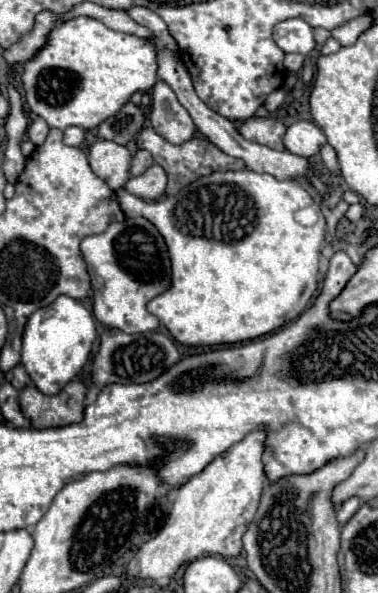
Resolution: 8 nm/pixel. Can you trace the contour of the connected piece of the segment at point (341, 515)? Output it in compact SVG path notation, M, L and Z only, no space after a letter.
M349 498L349 500L345 500L345 502L341 504L341 508L337 510L337 522L339 522L339 526L343 526L345 522L349 522L349 518L359 510L359 506L361 506L361 500L359 500L359 498Z

